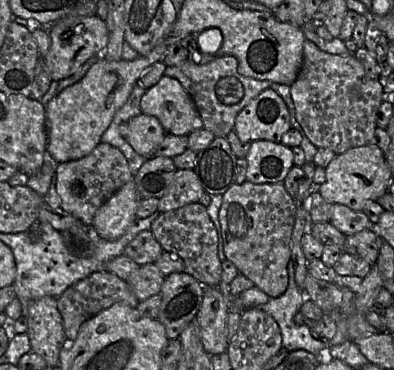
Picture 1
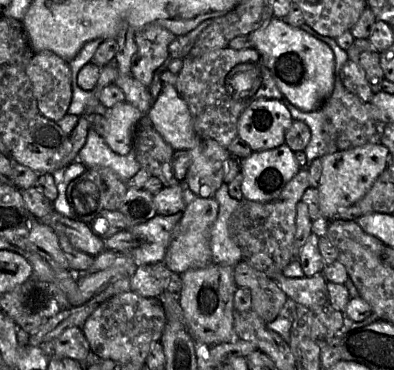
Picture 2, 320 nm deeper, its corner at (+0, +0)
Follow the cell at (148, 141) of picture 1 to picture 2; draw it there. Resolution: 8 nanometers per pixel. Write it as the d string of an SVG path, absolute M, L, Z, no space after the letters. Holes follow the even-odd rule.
M120 102L105 110L104 140L112 151L126 155L133 149L134 132L143 114L128 102Z

